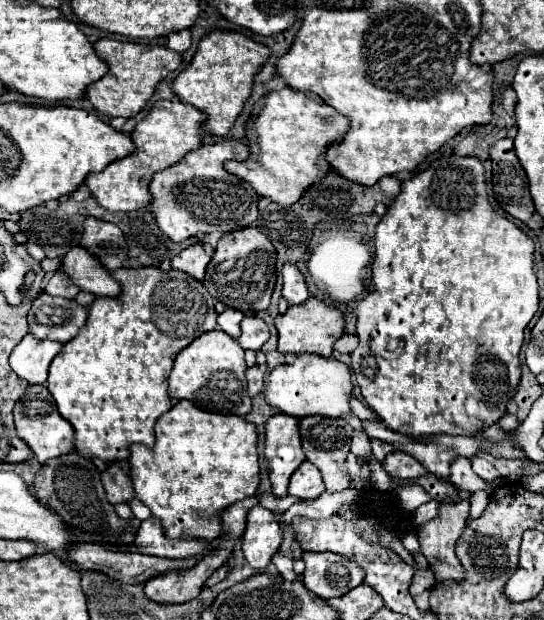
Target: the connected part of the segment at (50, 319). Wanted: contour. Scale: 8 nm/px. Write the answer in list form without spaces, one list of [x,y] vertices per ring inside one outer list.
[[[42,293],[32,303],[28,323],[30,333],[34,337],[68,343],[86,323],[86,317],[88,309],[78,305],[74,299],[52,297],[48,293]]]

